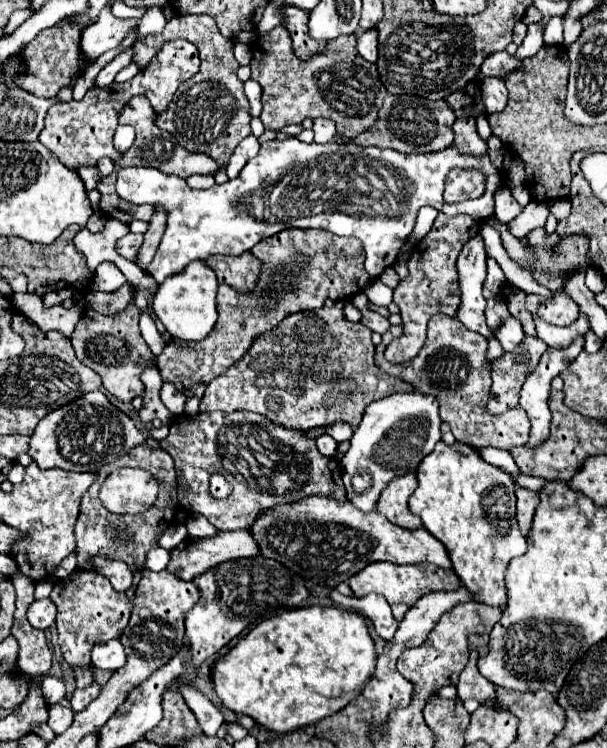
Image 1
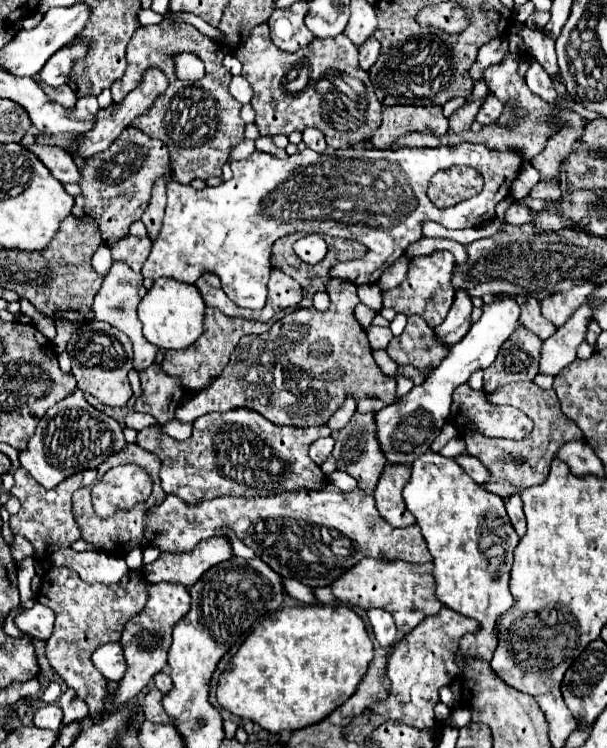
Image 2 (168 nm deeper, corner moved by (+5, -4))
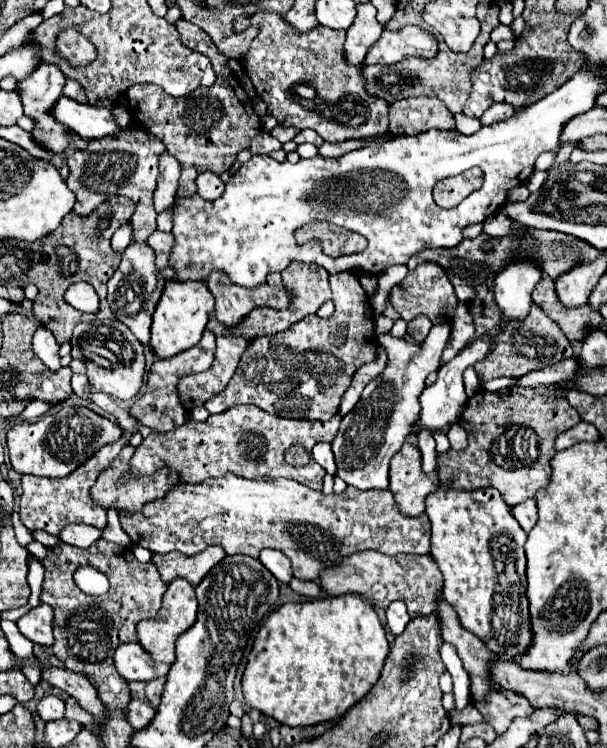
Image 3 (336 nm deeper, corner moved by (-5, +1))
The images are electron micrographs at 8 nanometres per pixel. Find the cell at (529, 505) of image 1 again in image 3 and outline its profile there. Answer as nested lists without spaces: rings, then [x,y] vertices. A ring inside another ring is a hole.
[[[532,498],[532,500],[526,500],[518,506],[514,506],[512,514],[518,520],[518,524],[524,528],[524,532],[530,532],[536,524],[536,500]]]

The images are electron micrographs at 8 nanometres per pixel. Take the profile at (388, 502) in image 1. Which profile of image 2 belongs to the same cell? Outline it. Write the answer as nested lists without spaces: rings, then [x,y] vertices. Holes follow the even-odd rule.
[[[388,467],[382,471],[374,489],[376,509],[392,527],[410,527],[416,519],[404,505],[402,489],[410,479],[410,467]]]

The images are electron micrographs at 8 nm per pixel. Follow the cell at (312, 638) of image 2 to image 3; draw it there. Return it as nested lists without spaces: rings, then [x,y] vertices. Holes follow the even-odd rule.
[[[346,594],[300,604],[284,604],[276,608],[258,630],[242,674],[242,692],[250,708],[258,708],[262,714],[272,716],[286,726],[334,722],[344,716],[354,702],[360,702],[362,696],[368,694],[370,686],[378,680],[388,652],[390,646],[386,630],[380,624],[374,606],[360,596]]]

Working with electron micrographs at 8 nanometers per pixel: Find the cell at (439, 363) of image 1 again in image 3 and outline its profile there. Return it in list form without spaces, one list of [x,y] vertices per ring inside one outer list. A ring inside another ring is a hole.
[[[416,316],[412,322],[408,322],[406,330],[412,336],[412,340],[422,342],[426,338],[426,334],[430,332],[430,328],[432,328],[432,324],[430,324],[430,320],[426,316]]]

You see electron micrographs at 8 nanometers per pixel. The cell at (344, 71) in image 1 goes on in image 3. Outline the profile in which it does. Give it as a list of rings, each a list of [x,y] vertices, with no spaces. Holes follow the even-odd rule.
[[[256,12],[254,20],[260,34],[244,56],[244,72],[278,124],[312,128],[326,142],[386,134],[388,104],[366,94],[358,74],[360,66],[352,68],[342,60],[346,30],[316,26],[306,34],[298,34],[274,12]]]

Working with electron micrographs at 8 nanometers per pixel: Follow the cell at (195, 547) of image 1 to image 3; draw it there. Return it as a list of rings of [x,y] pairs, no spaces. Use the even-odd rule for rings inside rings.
[[[210,546],[202,554],[196,554],[196,556],[182,556],[178,552],[154,554],[152,562],[156,564],[156,568],[166,584],[180,576],[180,578],[186,578],[192,586],[196,586],[212,570],[212,566],[218,564],[224,556],[226,554],[222,548]]]

